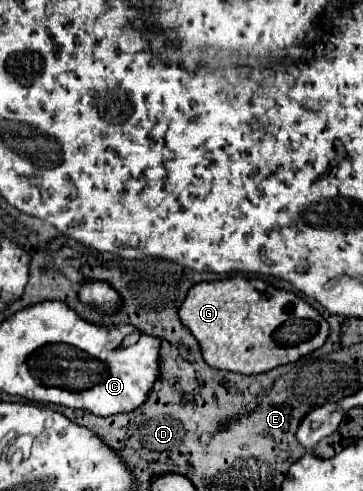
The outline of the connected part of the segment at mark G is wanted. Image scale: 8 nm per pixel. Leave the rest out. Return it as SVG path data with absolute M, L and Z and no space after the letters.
M245 277L193 285L179 307L179 319L197 339L209 367L241 375L293 363L321 347L329 335L327 321L303 299L271 285L265 291L257 279Z

